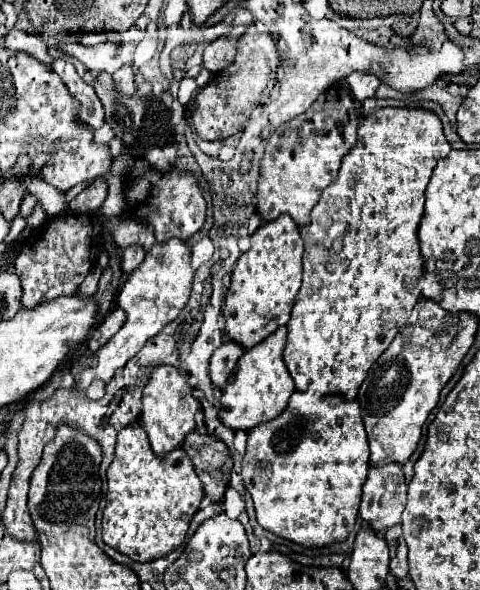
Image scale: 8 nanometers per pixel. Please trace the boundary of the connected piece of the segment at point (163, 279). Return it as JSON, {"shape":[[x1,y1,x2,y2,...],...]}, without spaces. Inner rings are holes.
{"shape":[[169,239,169,243,155,243,153,249,147,253,143,263,131,273,131,277,125,281,123,289,117,295,117,305,125,311,127,319,123,327,109,339,107,345,103,345,95,353,95,365,85,367,85,359,75,363,75,389,77,391,87,391,91,381,99,379,103,383,109,383,113,375,135,355,141,351,147,339,157,335,169,321,177,319,181,309,185,307,189,293,191,293,191,279,193,279,193,269,191,269,191,249,179,241,179,239]]}

